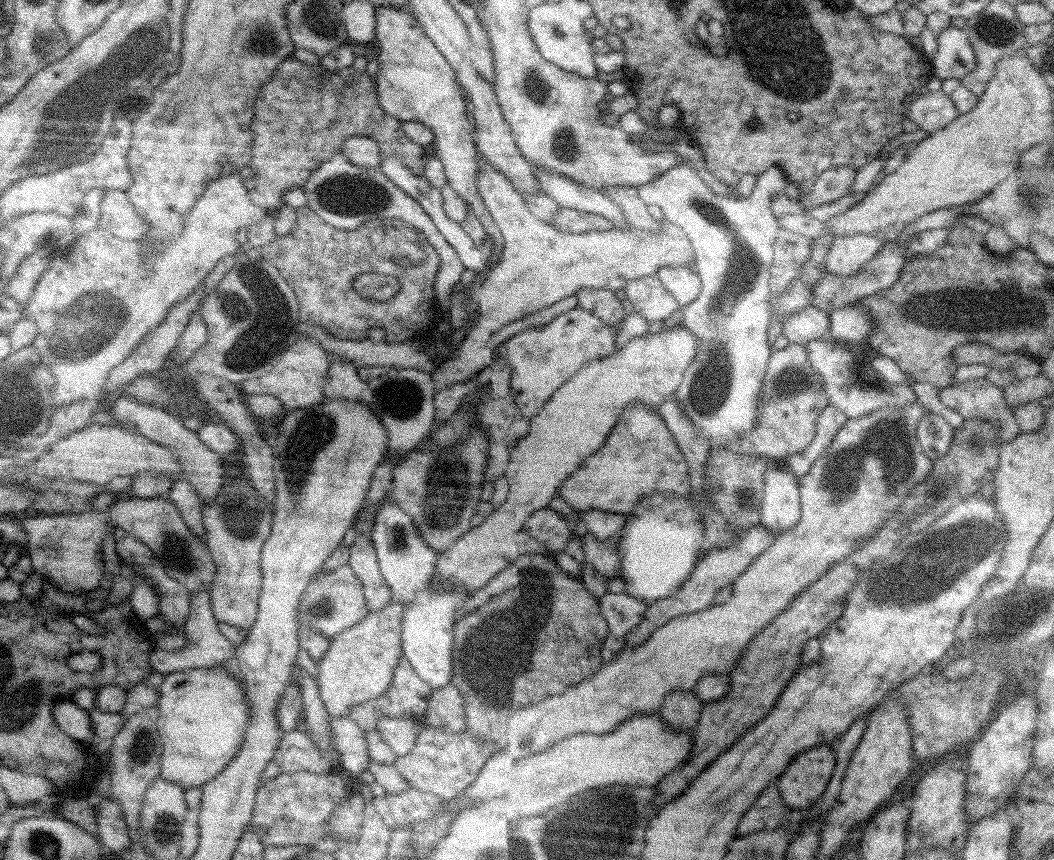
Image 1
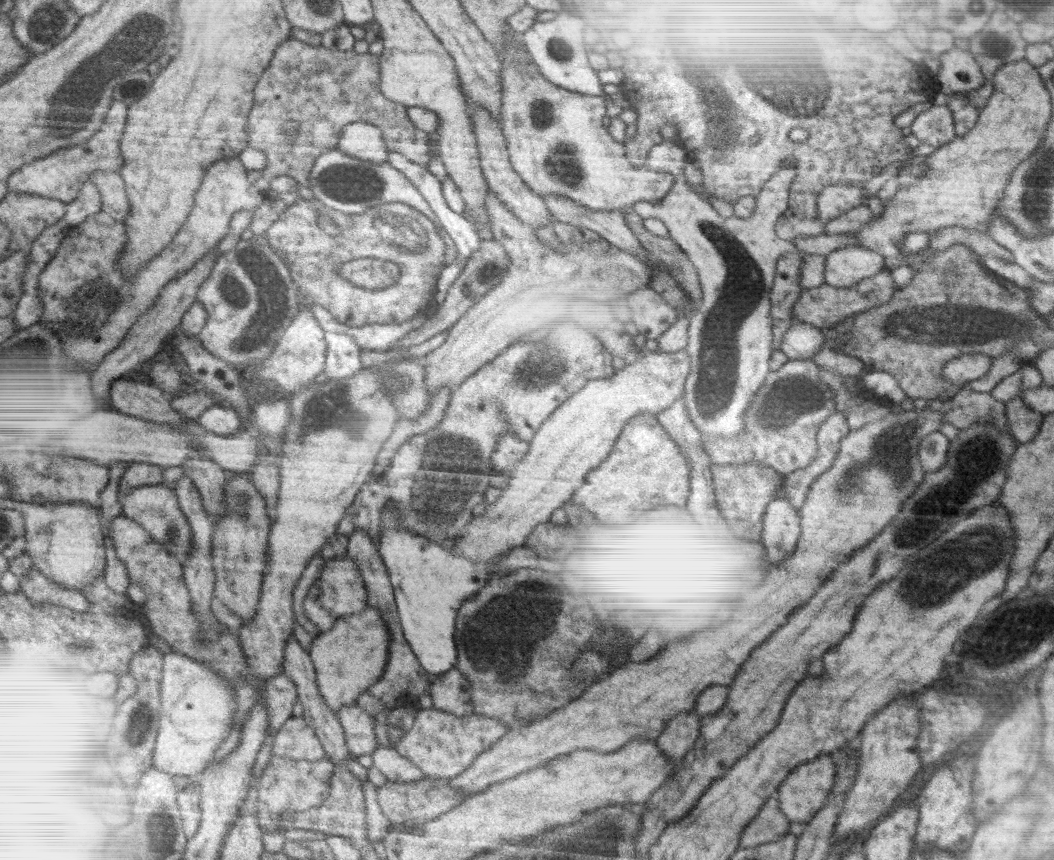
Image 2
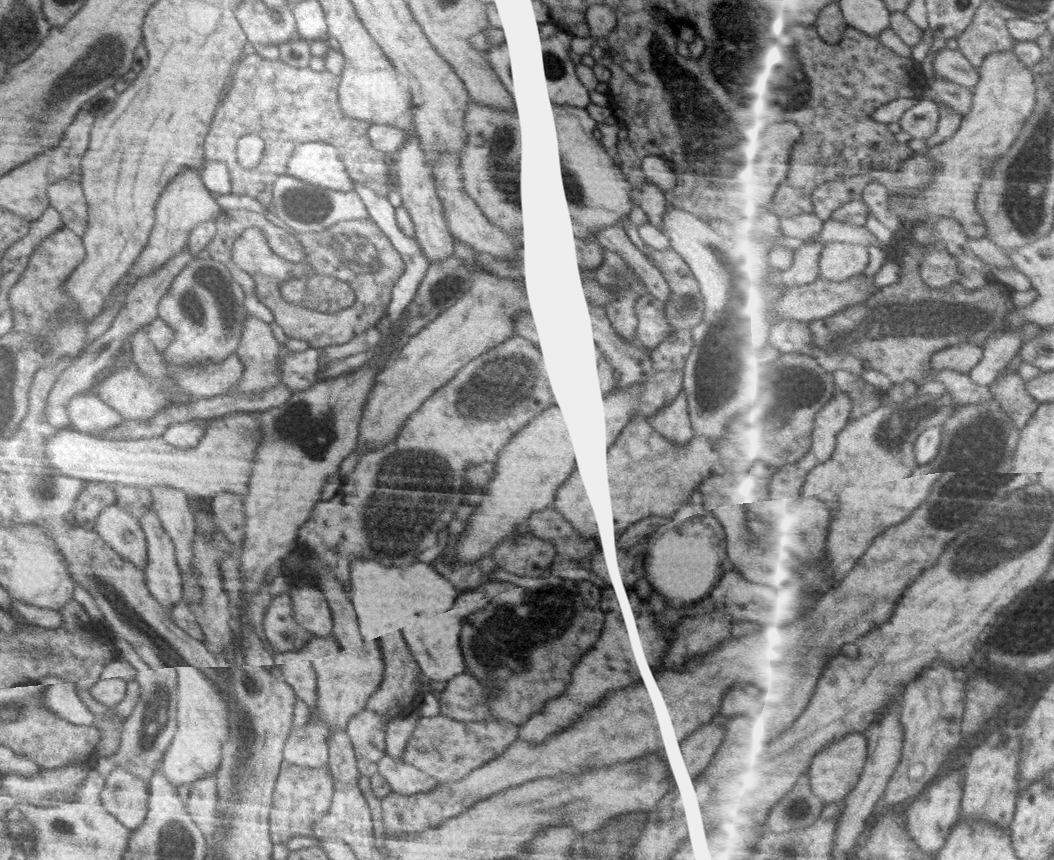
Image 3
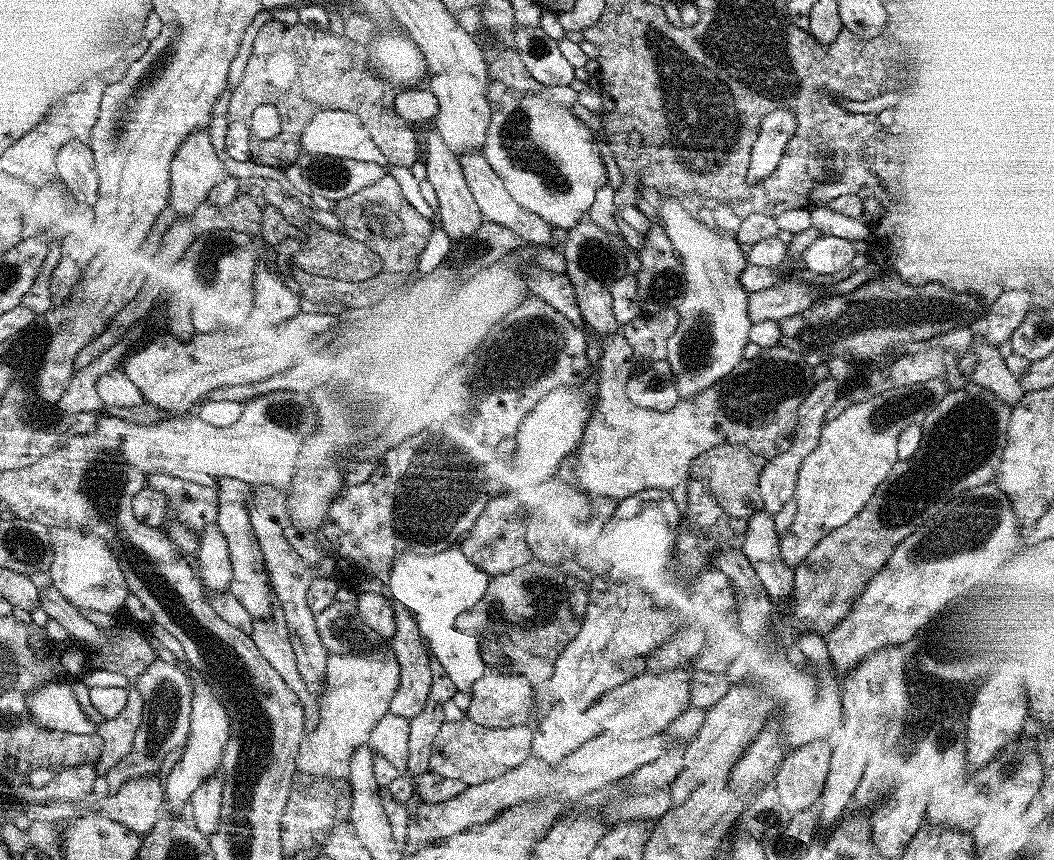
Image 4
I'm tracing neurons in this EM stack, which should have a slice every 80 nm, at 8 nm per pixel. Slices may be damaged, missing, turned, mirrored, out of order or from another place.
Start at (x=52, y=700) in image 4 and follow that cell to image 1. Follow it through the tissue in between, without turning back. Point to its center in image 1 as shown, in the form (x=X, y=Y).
(x=74, y=721)

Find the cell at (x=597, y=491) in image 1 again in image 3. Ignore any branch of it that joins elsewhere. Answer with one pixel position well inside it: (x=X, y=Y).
(x=640, y=476)

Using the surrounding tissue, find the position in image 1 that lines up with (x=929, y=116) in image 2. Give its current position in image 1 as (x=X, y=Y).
(x=929, y=101)

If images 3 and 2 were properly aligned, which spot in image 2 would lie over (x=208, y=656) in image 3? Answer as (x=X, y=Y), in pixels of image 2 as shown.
(x=237, y=640)

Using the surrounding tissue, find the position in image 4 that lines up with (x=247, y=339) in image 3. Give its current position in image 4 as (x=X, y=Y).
(x=266, y=308)

